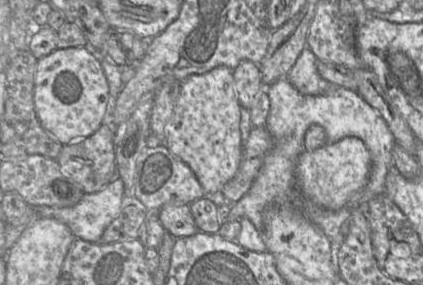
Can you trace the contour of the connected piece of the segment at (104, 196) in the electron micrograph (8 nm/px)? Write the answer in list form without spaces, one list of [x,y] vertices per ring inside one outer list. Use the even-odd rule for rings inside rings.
[[[121,179],[112,180],[107,186],[93,194],[84,194],[81,200],[73,207],[35,208],[37,215],[43,218],[53,218],[65,224],[75,239],[89,243],[100,243],[105,229],[116,219],[122,208],[124,198],[124,184]]]

